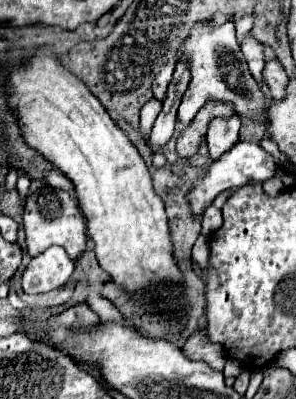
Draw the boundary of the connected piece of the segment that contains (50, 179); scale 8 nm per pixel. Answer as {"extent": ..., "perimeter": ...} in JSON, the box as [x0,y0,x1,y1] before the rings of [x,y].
{"extent":[46,171,76,199],"perimeter":[[[52,171],[46,175],[46,183],[52,185],[52,187],[58,187],[58,189],[64,189],[66,193],[70,193],[74,199],[76,199],[76,193],[74,193],[74,183],[70,183],[70,179],[60,173],[60,171]]]}

